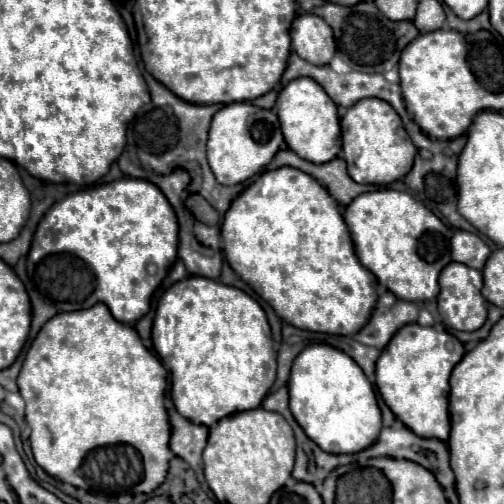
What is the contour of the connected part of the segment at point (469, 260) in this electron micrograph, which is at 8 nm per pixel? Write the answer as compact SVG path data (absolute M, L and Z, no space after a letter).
M464 230L454 232L452 242L450 242L450 250L452 250L454 262L462 262L462 264L476 268L476 270L484 268L488 254L490 254L488 244L478 234L464 232Z

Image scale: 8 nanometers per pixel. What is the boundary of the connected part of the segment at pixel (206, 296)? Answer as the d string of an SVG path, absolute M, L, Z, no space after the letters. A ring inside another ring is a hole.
M188 276L170 286L156 308L152 342L170 372L176 410L194 424L212 426L224 416L258 408L276 378L272 332L262 306L218 280Z

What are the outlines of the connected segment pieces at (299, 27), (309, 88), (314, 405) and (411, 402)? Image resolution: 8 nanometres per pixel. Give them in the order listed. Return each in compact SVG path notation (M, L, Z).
M316 14L298 16L292 22L290 38L292 50L316 66L326 66L336 52L332 28Z
M308 78L292 80L278 94L276 110L278 110L280 128L288 148L292 152L296 152L300 158L314 162L314 164L324 164L340 154L342 140L340 140L338 106L324 92L324 88L320 88L320 84L316 84L314 80L308 80Z
M328 344L306 346L292 364L288 390L296 422L324 452L356 454L376 442L382 428L382 412L374 388L362 368L342 350Z
M406 324L388 342L376 362L376 386L384 402L418 436L448 440L448 380L452 368L464 356L464 344L452 334L420 324Z

